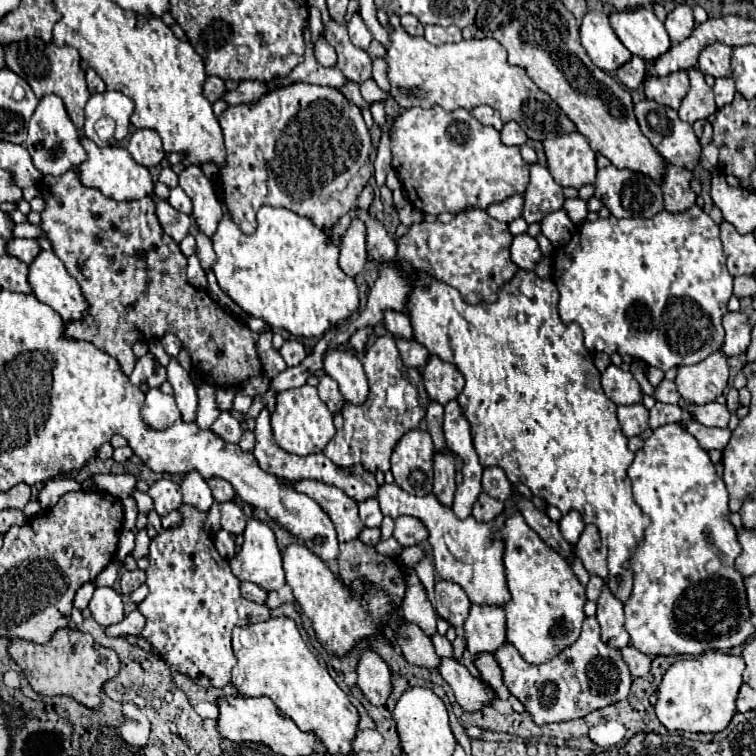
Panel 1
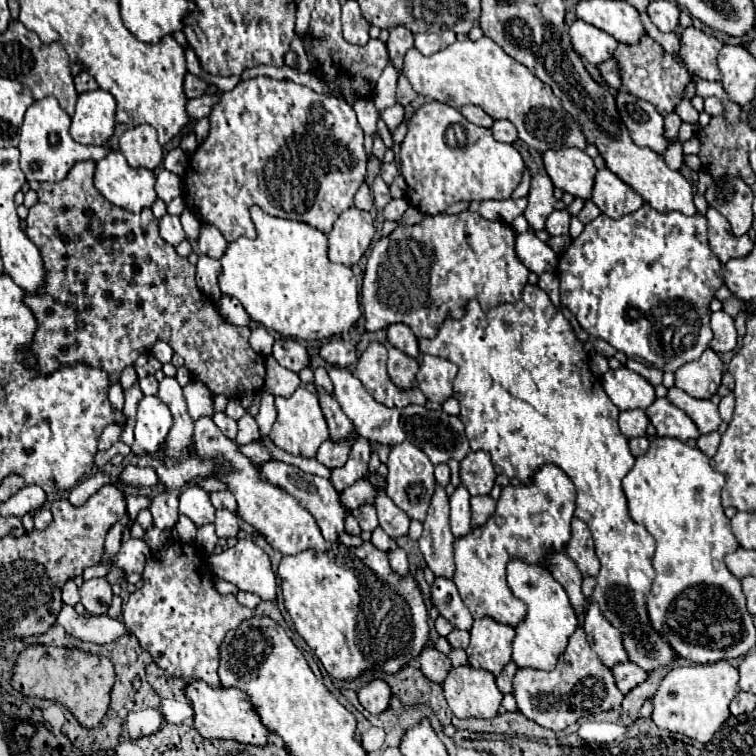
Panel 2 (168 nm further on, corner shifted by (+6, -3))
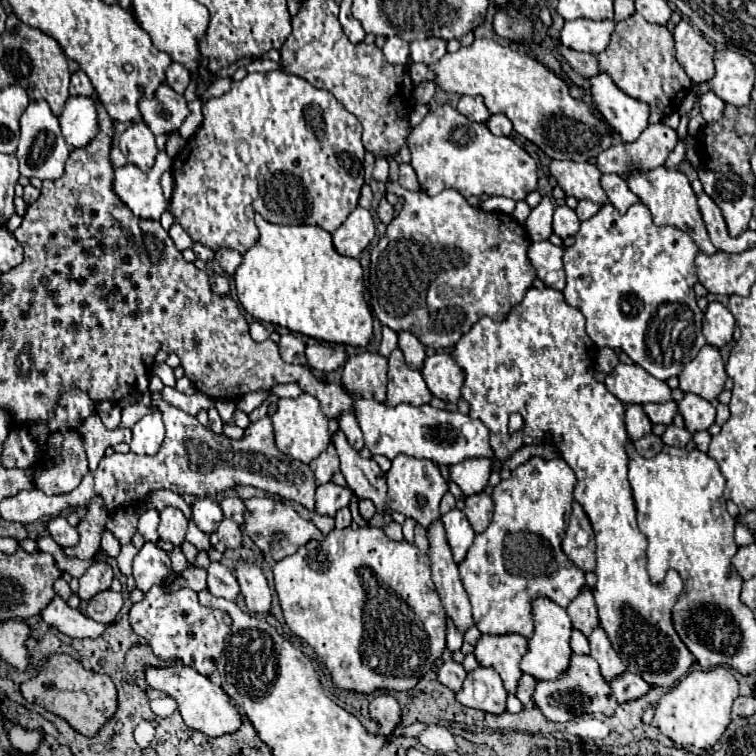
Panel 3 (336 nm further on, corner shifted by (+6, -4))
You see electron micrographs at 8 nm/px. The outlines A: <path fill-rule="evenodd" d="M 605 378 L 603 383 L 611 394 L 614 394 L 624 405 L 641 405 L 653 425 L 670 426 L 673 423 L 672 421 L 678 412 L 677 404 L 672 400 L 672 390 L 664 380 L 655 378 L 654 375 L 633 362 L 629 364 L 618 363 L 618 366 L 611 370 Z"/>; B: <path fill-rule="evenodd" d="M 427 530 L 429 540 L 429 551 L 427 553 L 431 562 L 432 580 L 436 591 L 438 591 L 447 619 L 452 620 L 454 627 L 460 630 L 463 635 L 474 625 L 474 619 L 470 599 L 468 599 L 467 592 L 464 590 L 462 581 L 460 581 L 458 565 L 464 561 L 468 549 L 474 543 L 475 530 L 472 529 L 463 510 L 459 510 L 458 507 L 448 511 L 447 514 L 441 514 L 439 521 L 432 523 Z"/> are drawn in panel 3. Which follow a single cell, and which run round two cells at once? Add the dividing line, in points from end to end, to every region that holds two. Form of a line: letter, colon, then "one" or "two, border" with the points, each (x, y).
A: two, border (671, 400), (659, 403), (649, 401), (640, 404)
B: two, border (438, 521), (443, 527), (445, 540), (452, 559), (457, 565)

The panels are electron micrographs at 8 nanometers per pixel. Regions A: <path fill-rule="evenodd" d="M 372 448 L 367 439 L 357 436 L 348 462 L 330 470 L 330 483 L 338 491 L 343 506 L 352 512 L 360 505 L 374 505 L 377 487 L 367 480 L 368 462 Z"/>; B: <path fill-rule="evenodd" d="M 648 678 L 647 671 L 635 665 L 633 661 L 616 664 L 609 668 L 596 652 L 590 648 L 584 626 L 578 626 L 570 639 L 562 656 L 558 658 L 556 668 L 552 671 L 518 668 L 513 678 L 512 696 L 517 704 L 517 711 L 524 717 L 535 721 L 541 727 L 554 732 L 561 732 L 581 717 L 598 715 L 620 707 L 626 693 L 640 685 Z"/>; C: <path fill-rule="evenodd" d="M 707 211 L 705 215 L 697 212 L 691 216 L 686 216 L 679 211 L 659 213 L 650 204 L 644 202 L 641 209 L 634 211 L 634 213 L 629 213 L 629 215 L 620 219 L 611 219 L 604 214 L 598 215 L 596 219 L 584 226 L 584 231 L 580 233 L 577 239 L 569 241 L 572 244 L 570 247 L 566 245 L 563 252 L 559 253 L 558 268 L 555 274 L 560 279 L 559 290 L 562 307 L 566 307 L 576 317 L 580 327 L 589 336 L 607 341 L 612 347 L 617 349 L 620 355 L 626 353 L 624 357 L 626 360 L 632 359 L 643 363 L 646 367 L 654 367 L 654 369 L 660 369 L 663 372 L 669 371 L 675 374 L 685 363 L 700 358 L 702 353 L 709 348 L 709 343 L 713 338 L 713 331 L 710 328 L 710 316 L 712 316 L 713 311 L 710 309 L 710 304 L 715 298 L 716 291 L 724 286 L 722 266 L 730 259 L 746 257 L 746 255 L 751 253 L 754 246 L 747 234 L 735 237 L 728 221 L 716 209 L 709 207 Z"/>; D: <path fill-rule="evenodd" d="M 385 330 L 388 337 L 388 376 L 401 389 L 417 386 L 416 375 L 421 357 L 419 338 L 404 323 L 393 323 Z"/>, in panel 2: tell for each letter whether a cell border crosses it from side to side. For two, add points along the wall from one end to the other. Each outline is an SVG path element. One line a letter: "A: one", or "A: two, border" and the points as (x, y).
A: two, border (366, 478), (360, 478), (338, 493)
B: two, border (611, 668), (615, 685), (624, 694)
C: two, border (705, 215), (709, 248), (723, 263)
D: two, border (388, 343), (404, 352), (419, 359)

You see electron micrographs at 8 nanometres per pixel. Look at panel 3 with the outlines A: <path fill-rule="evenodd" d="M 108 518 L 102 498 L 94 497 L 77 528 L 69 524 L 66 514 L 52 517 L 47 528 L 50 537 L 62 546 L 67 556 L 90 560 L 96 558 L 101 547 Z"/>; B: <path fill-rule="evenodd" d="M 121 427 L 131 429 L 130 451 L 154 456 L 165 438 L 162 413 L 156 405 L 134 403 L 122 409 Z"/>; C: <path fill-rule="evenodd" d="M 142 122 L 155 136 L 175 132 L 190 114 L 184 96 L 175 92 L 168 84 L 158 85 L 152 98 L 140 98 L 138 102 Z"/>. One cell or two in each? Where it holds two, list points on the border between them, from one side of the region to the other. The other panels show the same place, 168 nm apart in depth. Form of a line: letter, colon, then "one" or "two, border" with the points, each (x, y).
A: two, border (77, 528), (79, 536), (77, 543), (72, 547), (65, 547), (63, 549)
B: two, border (158, 412), (147, 413), (131, 429)
C: one

